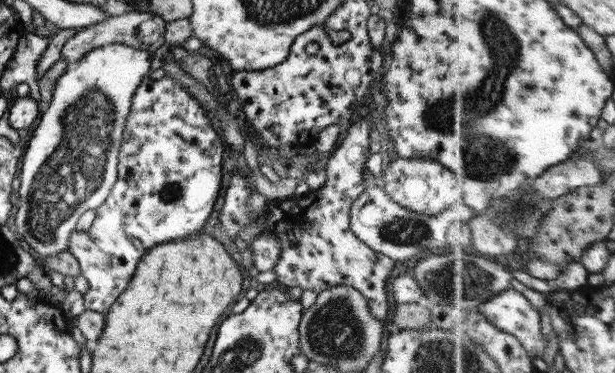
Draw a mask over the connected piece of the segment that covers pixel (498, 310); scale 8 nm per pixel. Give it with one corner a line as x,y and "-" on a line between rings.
510,287
480,304
478,311
506,333
516,336
531,357
543,355
548,339
542,335
540,313
525,294

